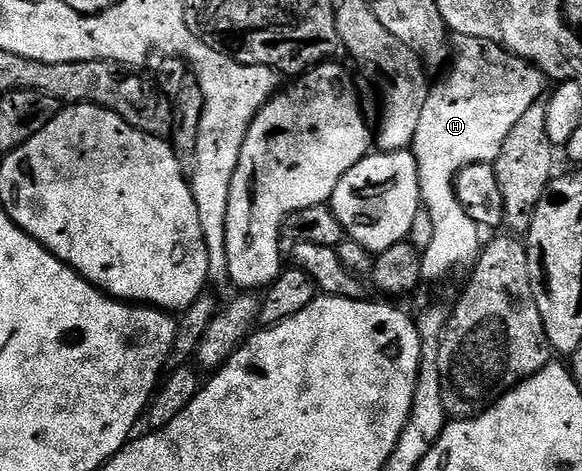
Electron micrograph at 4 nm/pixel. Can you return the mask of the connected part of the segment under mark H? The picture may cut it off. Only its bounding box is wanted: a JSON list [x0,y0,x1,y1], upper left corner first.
[410,35,544,280]

